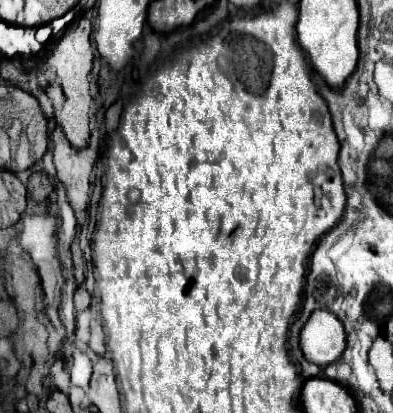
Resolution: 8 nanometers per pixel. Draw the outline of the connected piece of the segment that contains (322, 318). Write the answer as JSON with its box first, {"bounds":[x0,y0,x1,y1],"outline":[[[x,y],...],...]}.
{"bounds":[300,310,346,368],"outline":[[[314,310],[300,330],[300,348],[304,358],[320,368],[336,362],[346,348],[342,322],[326,310]]]}

